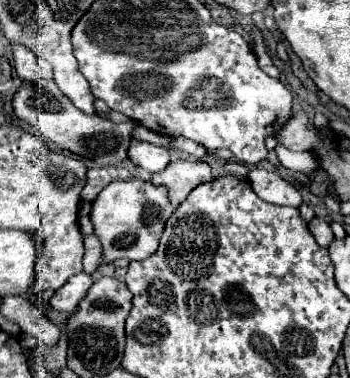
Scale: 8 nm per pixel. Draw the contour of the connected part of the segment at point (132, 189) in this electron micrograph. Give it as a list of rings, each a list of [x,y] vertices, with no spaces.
[[[138,178],[108,184],[94,200],[90,212],[94,232],[104,248],[104,262],[114,262],[116,258],[148,258],[152,252],[156,252],[164,224],[174,210],[176,208],[170,204],[166,186],[154,186],[152,182]]]

